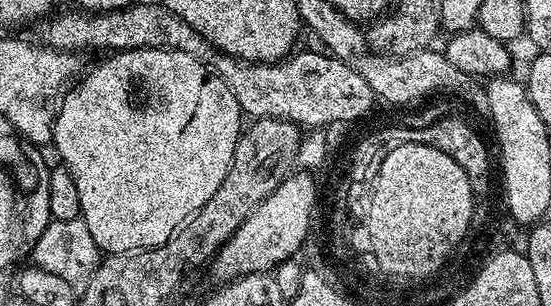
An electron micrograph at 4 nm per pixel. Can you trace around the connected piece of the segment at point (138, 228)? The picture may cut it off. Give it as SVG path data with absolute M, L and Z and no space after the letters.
M125 49L113 52L105 61L100 61L92 70L85 72L65 92L58 102L56 120L52 123L51 144L56 145L56 153L61 157L63 168L70 171L74 179L74 187L78 187L78 203L80 204L80 220L90 227L90 235L94 235L94 243L105 254L130 253L134 249L153 249L166 243L172 237L176 227L184 222L226 179L226 171L230 171L230 163L234 159L234 147L242 132L242 114L238 99L234 99L230 87L220 76L203 65L194 55L186 55L186 51L170 51L169 49Z

